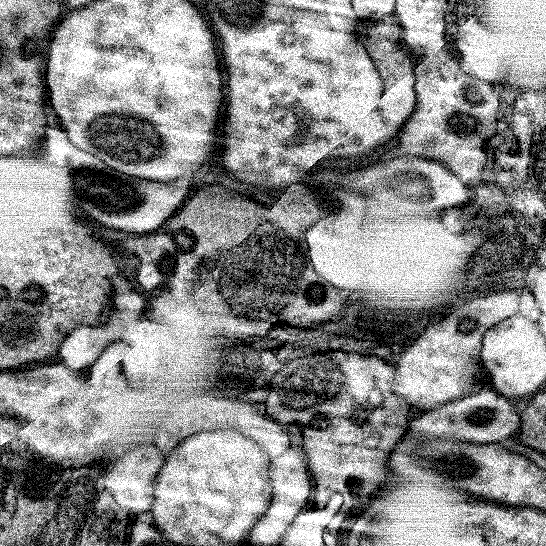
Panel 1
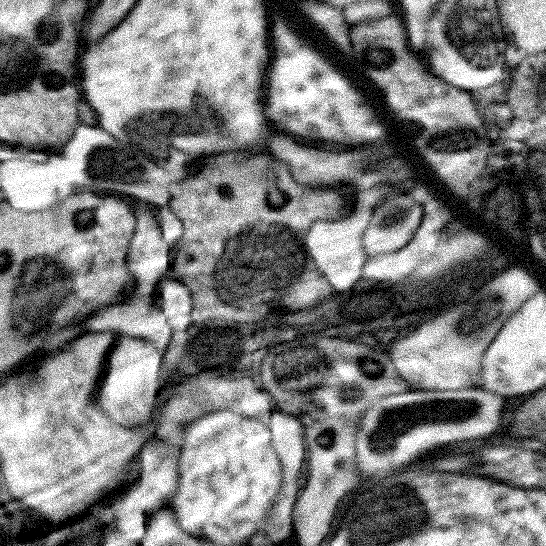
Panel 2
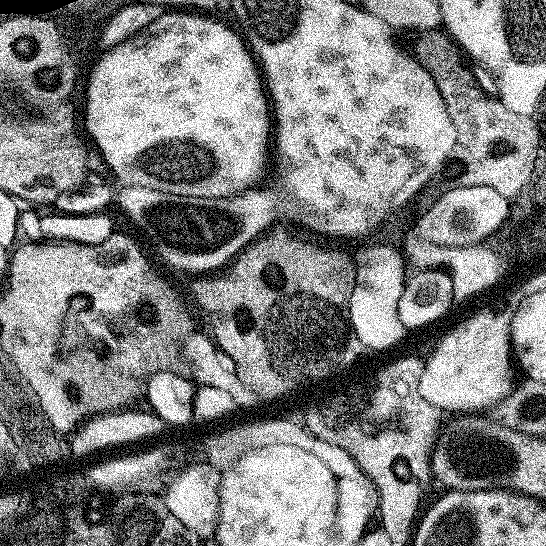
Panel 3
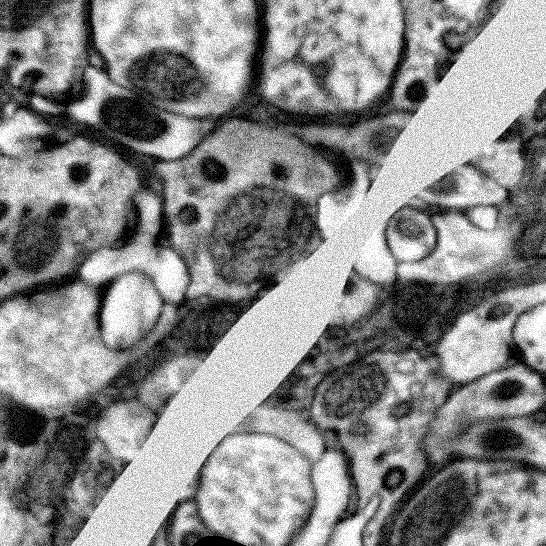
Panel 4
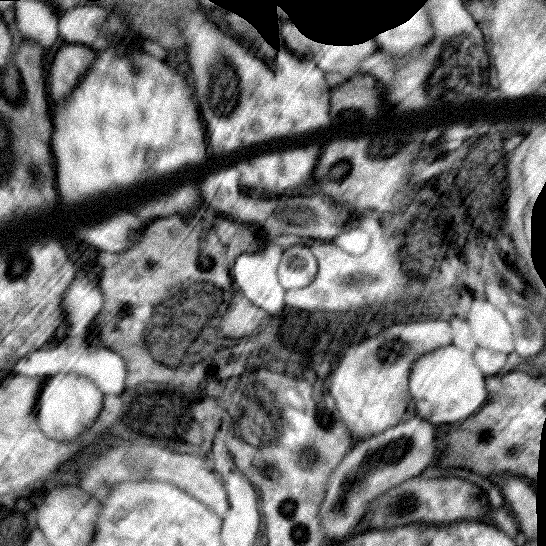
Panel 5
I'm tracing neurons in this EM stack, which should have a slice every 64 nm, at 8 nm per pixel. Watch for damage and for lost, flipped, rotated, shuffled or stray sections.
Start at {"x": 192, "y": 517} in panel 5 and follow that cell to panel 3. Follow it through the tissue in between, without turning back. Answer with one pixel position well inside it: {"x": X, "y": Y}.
{"x": 277, "y": 505}

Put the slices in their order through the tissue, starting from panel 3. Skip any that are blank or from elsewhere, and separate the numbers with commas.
3, 1, 4, 5, 2

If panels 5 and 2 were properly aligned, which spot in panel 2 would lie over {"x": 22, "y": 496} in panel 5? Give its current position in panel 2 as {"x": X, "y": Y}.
{"x": 95, "y": 499}

